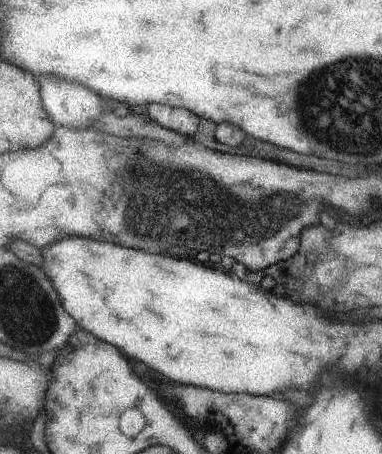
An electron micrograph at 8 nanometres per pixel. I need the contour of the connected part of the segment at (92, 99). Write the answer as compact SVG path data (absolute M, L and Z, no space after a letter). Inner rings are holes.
M42 76L34 78L42 82L41 102L56 126L60 124L62 128L76 130L92 128L98 116L109 107L101 96L78 82Z

